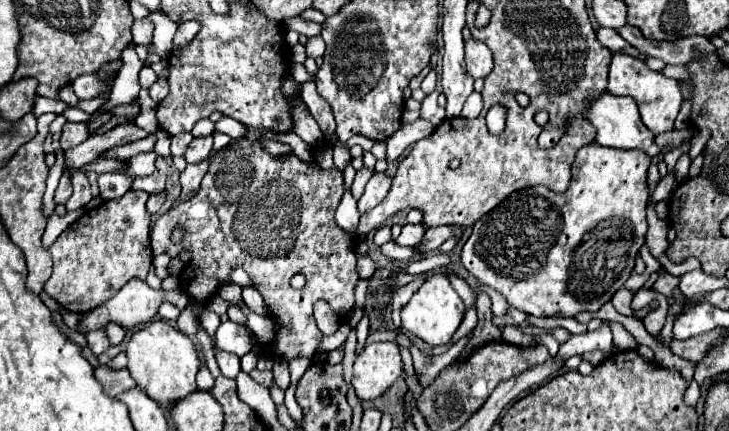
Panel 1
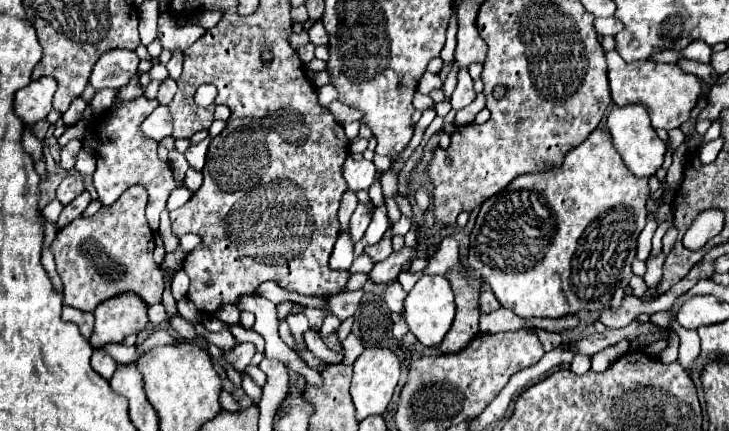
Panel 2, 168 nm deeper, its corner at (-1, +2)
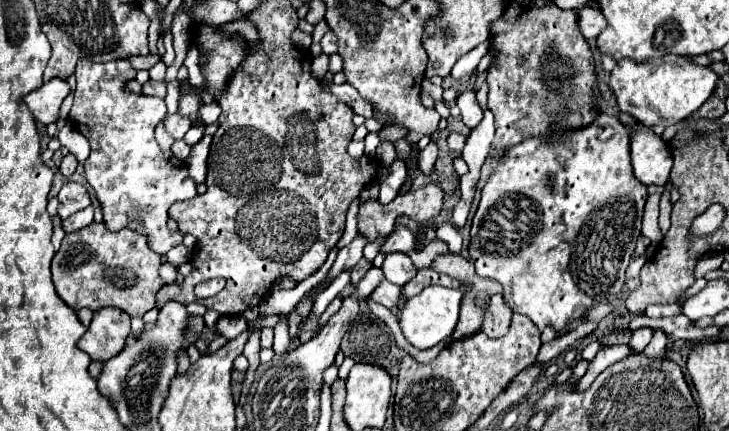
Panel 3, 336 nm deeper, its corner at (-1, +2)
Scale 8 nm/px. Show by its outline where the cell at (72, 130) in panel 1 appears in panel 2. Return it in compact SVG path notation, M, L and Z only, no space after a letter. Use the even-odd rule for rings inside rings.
M72 139L72 141L68 141L64 147L62 147L62 161L60 161L60 165L62 165L62 169L74 169L74 163L76 163L76 155L80 153L80 149L82 149L82 141L80 139Z

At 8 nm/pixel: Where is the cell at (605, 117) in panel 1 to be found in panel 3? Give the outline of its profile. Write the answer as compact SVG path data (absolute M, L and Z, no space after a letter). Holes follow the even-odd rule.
M638 123L632 133L630 151L636 179L644 185L666 185L672 169L672 153L668 145L646 125Z

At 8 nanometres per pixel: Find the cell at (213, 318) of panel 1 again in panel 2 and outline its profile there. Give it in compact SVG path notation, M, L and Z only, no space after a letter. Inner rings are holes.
M238 343L234 349L222 349L222 359L236 371L244 371L252 359L252 343Z

